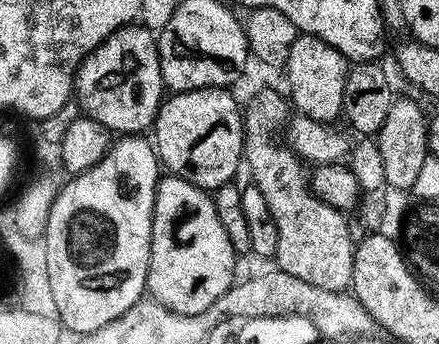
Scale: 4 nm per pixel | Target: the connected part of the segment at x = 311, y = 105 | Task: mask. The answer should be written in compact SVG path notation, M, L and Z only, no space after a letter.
M300 34L288 54L284 75L288 80L289 99L295 111L322 123L333 123L342 113L344 82L349 72L349 61L335 47L323 39Z

